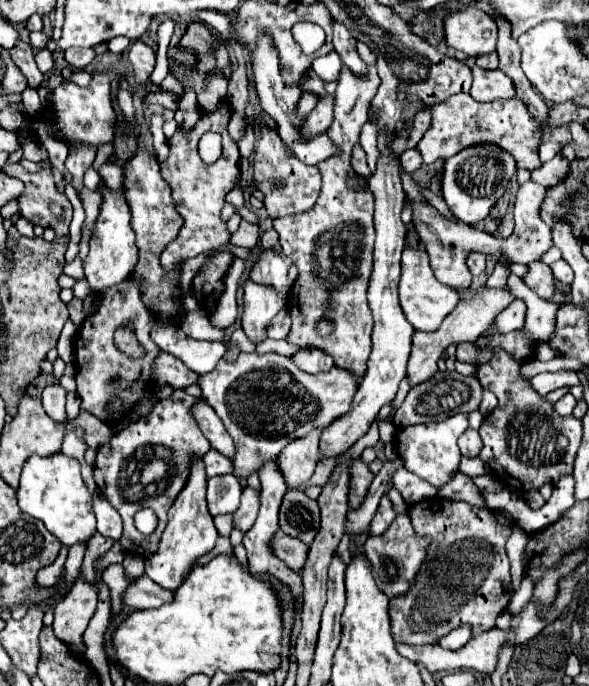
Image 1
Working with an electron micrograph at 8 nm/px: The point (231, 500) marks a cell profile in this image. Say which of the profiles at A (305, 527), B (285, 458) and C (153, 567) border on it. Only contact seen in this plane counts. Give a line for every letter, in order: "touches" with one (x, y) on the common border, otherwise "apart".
A: apart
B: apart
C: touches (206, 499)

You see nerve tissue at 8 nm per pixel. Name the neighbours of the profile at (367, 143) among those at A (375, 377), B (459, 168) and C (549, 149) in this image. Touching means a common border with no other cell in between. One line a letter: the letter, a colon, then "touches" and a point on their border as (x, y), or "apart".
A: touches (378, 149)
B: apart
C: apart

